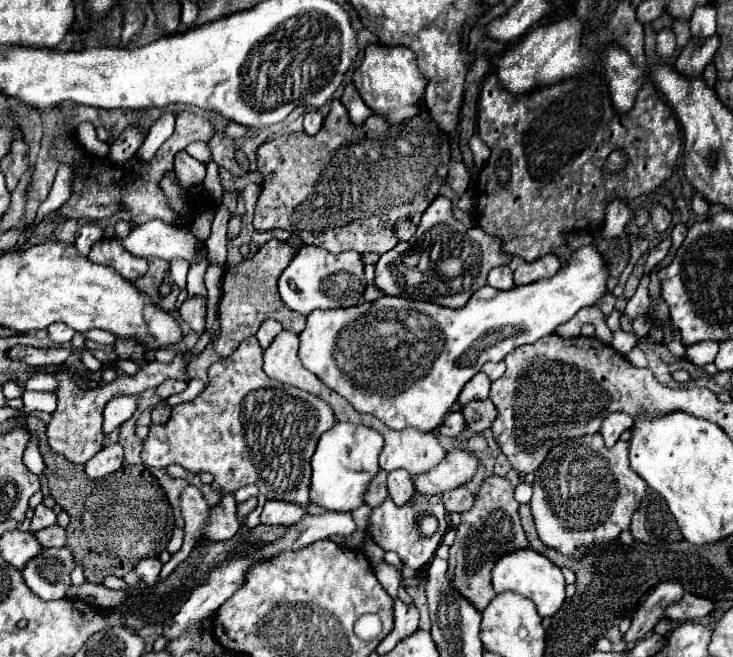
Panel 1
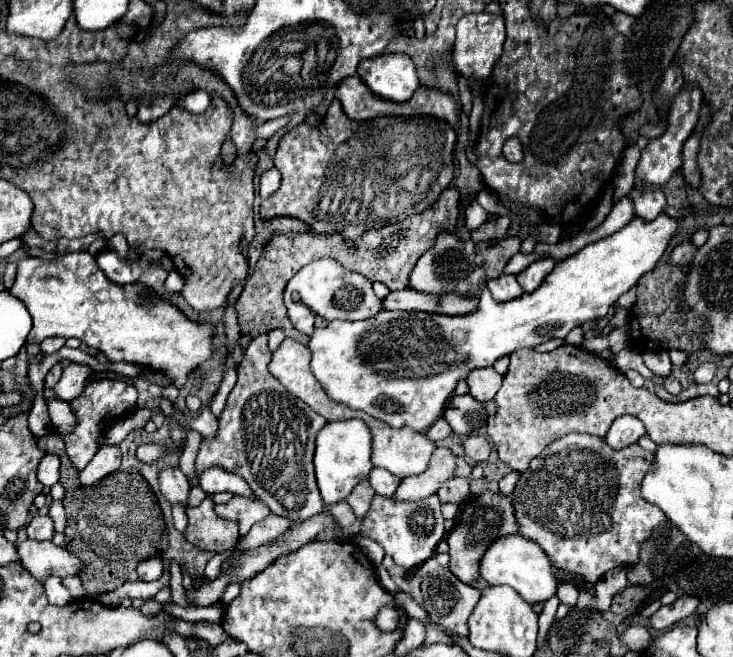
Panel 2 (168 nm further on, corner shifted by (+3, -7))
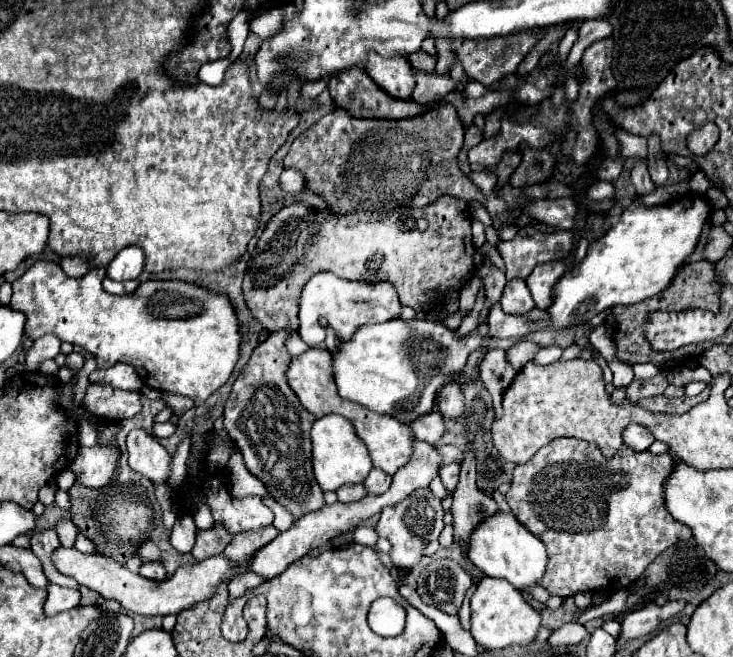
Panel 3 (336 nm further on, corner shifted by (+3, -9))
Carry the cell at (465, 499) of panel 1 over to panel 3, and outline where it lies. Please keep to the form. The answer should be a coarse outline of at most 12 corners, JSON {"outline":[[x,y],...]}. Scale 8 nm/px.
{"outline":[[459,463],[441,465],[439,475],[447,491],[459,481]]}

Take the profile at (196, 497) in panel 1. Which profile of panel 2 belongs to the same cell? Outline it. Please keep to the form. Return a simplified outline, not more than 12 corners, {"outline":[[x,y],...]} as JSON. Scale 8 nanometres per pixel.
{"outline":[[181,469],[159,473],[161,493],[187,509],[189,481]]}

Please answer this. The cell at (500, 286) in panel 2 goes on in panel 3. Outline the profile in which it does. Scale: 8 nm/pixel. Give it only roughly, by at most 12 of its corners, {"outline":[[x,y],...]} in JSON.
{"outline":[[525,281],[505,285],[501,307],[525,315],[535,307]]}

